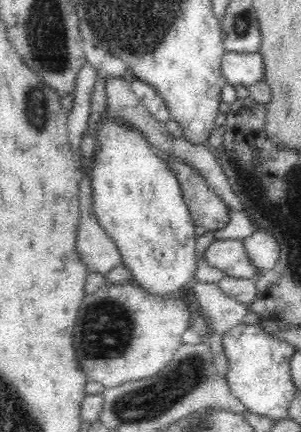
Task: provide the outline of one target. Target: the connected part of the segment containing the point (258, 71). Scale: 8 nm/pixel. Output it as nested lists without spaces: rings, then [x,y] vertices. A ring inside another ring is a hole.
[[[226,52],[223,56],[221,69],[227,83],[248,87],[264,79],[265,60],[262,53]]]

